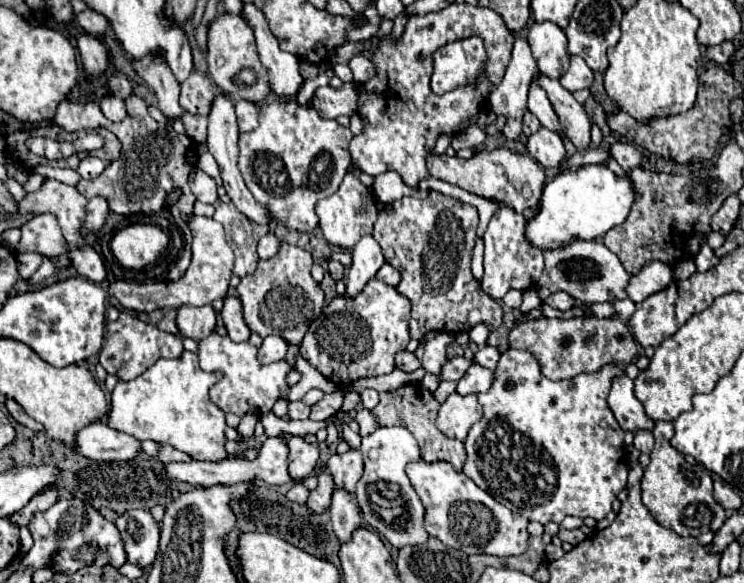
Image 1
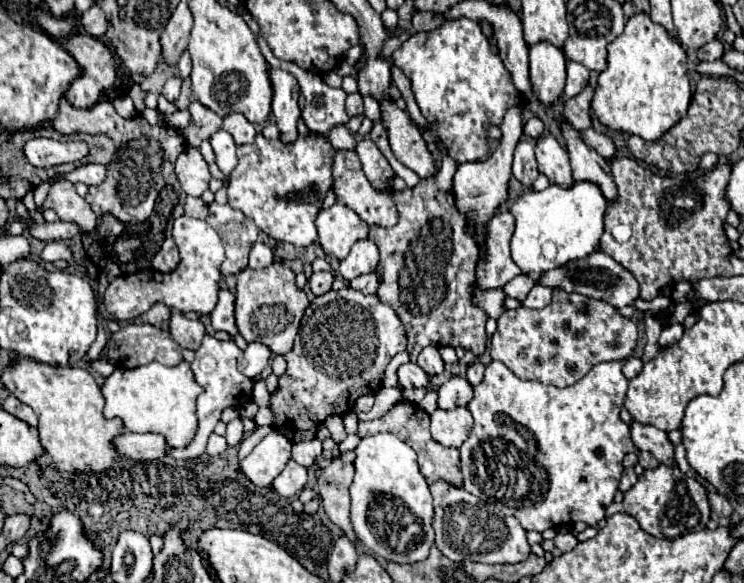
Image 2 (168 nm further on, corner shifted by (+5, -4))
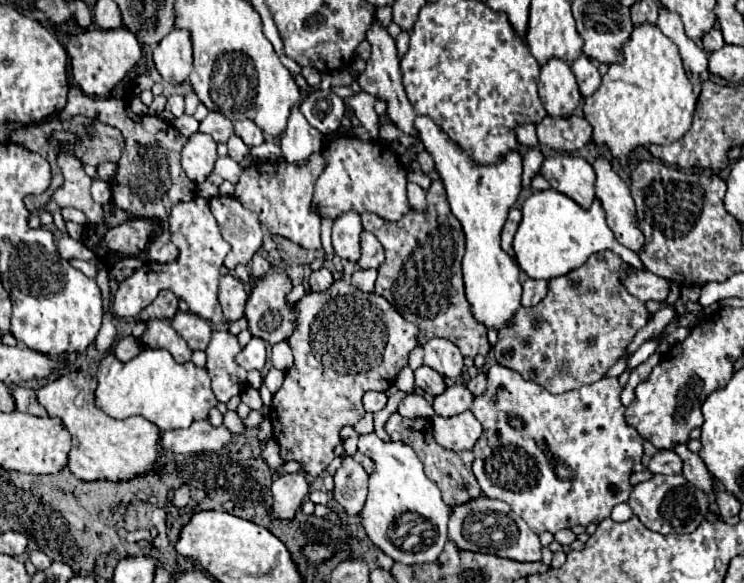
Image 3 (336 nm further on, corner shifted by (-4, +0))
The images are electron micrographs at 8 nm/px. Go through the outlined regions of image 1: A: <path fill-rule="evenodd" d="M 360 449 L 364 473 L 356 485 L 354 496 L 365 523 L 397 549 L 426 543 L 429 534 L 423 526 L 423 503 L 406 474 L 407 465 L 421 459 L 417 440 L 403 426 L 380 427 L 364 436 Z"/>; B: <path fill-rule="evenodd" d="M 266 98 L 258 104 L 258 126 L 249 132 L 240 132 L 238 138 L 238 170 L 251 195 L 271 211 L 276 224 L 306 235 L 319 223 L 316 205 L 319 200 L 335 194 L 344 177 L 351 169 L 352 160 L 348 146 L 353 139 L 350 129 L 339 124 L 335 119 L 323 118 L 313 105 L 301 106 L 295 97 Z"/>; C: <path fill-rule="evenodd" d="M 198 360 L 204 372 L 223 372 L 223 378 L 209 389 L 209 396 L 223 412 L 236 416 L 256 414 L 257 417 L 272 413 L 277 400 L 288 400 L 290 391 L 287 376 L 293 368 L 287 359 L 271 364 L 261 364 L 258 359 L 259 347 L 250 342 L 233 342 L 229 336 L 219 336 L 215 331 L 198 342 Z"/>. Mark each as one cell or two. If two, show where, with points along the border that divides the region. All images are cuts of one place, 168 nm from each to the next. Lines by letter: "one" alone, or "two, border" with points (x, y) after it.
A: one
B: one
C: one

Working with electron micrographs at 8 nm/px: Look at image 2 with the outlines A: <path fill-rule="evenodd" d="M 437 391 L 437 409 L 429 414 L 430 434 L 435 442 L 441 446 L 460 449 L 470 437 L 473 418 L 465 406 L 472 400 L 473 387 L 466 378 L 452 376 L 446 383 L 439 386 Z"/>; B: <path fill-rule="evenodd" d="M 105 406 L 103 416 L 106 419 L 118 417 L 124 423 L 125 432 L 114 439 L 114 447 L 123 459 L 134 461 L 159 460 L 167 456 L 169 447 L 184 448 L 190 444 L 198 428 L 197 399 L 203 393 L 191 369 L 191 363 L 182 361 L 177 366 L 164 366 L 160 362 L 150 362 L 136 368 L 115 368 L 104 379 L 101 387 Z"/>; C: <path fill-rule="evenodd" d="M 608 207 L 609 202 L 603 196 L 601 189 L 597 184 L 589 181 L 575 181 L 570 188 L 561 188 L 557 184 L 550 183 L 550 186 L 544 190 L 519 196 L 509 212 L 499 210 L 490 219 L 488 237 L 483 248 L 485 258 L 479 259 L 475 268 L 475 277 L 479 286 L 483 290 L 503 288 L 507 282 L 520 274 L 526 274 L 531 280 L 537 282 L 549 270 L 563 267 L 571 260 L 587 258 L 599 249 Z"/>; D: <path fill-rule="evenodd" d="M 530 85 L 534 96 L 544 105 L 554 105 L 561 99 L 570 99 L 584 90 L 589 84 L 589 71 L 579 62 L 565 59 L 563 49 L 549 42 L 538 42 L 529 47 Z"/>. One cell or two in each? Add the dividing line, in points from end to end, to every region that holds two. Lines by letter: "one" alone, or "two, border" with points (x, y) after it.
A: two, border (464, 407), (450, 409), (437, 409)
B: two, border (125, 430), (158, 433), (169, 446)
C: two, border (510, 211), (514, 219), (514, 229), (510, 238), (510, 256), (522, 273)
D: two, border (567, 60), (565, 63), (566, 79), (562, 92), (563, 97)

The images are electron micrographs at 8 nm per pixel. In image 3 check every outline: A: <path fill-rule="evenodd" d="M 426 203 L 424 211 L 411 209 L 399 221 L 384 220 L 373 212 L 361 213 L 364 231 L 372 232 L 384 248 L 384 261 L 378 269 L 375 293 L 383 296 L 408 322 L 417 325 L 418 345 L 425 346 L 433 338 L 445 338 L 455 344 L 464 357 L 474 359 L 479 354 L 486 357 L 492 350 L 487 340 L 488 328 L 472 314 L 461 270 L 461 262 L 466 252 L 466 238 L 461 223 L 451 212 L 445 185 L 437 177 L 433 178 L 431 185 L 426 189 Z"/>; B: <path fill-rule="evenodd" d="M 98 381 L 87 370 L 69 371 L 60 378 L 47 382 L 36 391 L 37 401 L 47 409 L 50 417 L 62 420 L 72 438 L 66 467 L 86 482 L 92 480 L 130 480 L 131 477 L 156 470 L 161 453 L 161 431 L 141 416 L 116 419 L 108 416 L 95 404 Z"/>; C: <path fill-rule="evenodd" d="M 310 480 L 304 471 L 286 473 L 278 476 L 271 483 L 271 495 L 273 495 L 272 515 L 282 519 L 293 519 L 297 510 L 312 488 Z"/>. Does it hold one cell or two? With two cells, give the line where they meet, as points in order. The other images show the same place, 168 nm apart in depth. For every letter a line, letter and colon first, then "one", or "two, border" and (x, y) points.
A: one
B: one
C: one

